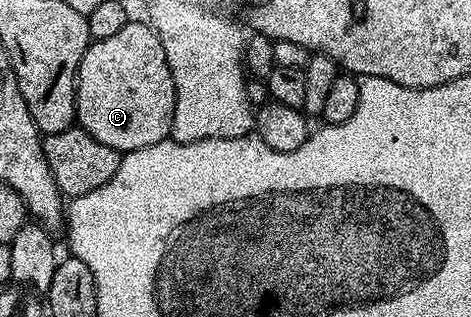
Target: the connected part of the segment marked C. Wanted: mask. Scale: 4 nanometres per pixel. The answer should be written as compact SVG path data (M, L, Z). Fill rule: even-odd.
M129 19L122 31L107 39L92 41L82 55L76 76L76 121L79 128L94 135L98 143L106 143L106 147L114 147L122 155L169 140L174 119L176 88L170 75L170 63L166 63L166 51L162 51L162 43L158 43L158 35L151 25L140 21Z

